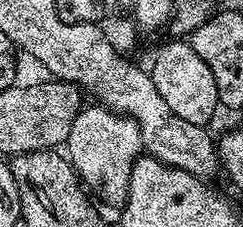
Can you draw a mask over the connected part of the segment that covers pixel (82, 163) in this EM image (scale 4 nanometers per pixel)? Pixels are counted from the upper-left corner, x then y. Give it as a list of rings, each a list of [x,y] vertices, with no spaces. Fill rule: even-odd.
[[[87,104],[76,115],[64,149],[83,186],[94,188],[106,205],[125,205],[132,167],[144,153],[142,132],[132,118],[122,113],[113,113],[104,105]]]

